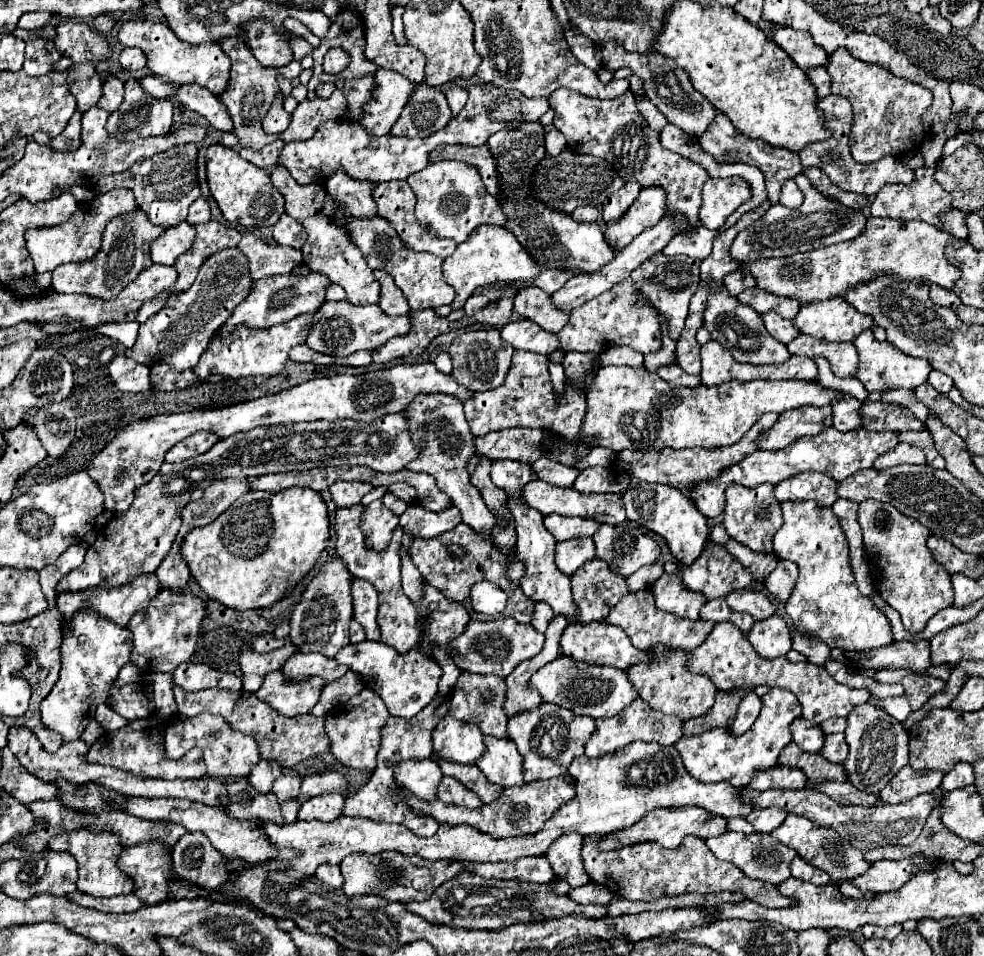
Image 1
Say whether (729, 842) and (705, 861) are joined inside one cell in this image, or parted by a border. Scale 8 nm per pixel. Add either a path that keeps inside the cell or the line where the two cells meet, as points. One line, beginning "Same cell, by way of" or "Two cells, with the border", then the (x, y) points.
Two cells, with the border (705, 840), (708, 849), (718, 859), (729, 861), (742, 871), (746, 877), (778, 886)

